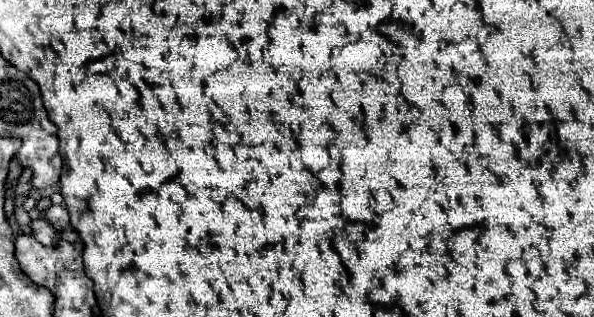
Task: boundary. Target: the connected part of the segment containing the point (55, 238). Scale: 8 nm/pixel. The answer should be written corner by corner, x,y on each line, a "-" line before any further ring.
33,220
33,224
31,224
31,228
33,228
33,236
41,242
41,244
45,244
45,246
55,246
61,238
59,238
59,230
55,230
47,220

